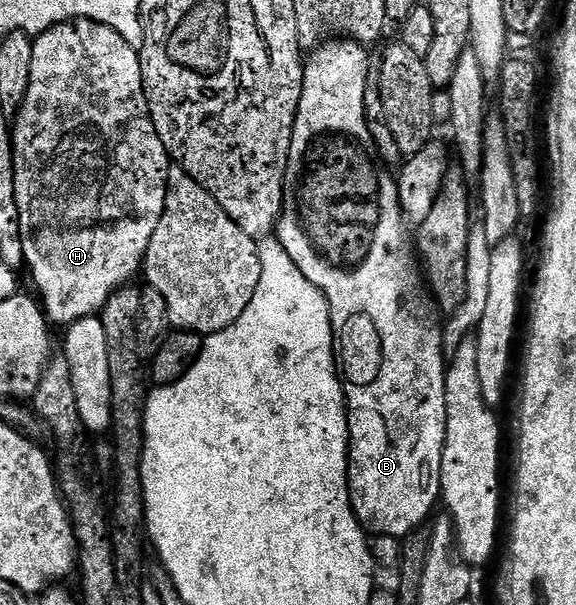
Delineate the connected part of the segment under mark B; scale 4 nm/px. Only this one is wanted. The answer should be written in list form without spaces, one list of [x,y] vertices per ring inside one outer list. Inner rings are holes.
[[[330,39],[317,46],[308,54],[307,60],[304,62],[305,78],[303,79],[303,95],[299,99],[299,107],[297,108],[297,118],[295,119],[295,127],[293,128],[293,138],[291,139],[291,155],[289,156],[289,166],[285,172],[285,202],[281,208],[281,219],[277,222],[275,236],[278,241],[283,243],[283,247],[287,251],[287,255],[291,255],[291,259],[295,259],[295,267],[299,267],[299,271],[303,271],[303,275],[307,275],[307,279],[311,279],[311,283],[315,283],[315,287],[321,289],[321,294],[329,301],[329,314],[331,315],[331,323],[333,324],[333,343],[337,355],[337,363],[339,366],[339,376],[343,382],[345,390],[345,408],[349,410],[349,498],[353,504],[353,514],[361,522],[366,530],[372,531],[374,534],[383,537],[396,537],[404,539],[408,535],[416,533],[430,520],[432,511],[436,505],[439,505],[441,496],[441,464],[443,463],[443,447],[445,446],[445,432],[447,431],[447,399],[445,398],[445,370],[447,368],[447,350],[445,348],[445,335],[443,332],[442,318],[437,318],[439,314],[439,306],[433,300],[430,290],[426,288],[427,282],[423,276],[423,266],[417,256],[414,242],[411,240],[410,230],[407,228],[407,222],[404,213],[401,212],[401,200],[399,199],[399,191],[397,190],[397,177],[394,174],[380,173],[377,170],[378,162],[375,160],[374,150],[371,148],[371,140],[368,131],[368,121],[365,118],[364,109],[364,93],[368,87],[371,78],[369,72],[369,57],[365,54],[366,46],[357,41],[348,39]]]

